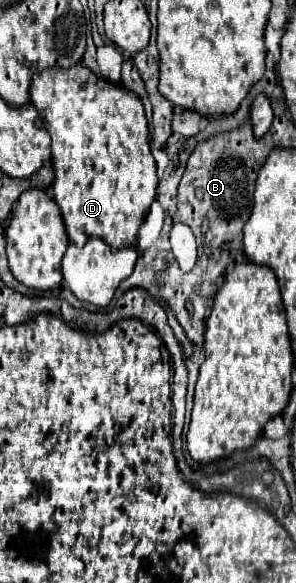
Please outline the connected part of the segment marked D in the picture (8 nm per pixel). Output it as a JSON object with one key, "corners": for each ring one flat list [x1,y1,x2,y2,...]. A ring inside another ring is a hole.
{"corners":[[76,64,70,70,42,70,42,74,32,80,30,96,52,136,52,166,56,172,52,194,60,206,70,242,84,246,88,238,96,236,112,250,136,246,138,228,142,226,150,204,156,200,158,186,156,162,150,152,148,122,140,98,134,92,120,88,120,84,110,84,108,80,94,76,94,72,82,64]]}

